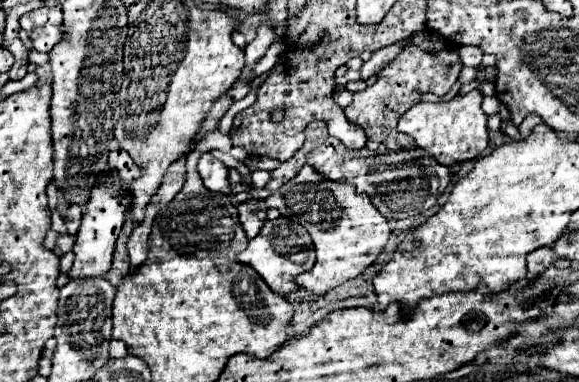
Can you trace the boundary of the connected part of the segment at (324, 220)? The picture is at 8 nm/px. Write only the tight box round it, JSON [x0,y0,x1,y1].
[266,166,390,294]

